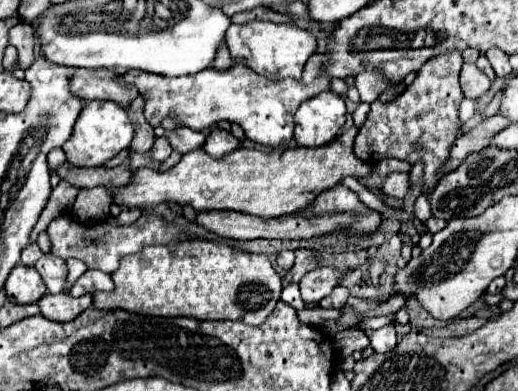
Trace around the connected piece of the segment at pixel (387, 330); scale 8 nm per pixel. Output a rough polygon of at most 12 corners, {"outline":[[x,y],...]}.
{"outline":[[395,325],[367,331],[375,353],[393,351]]}

